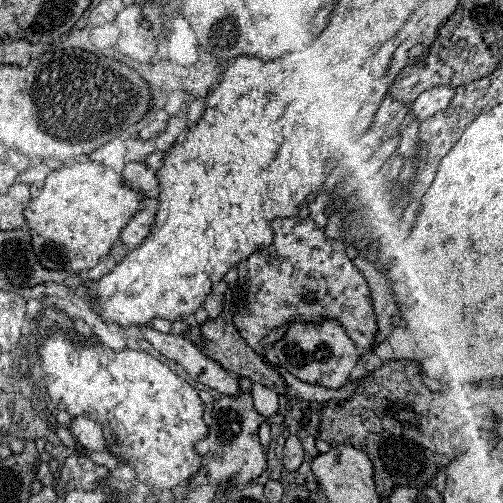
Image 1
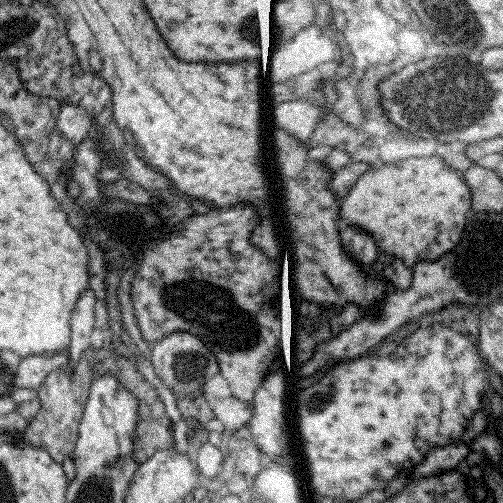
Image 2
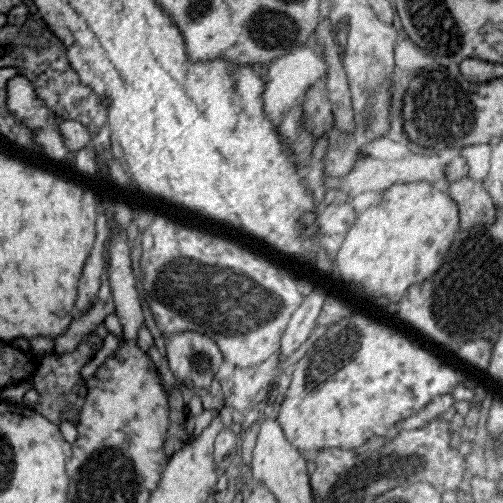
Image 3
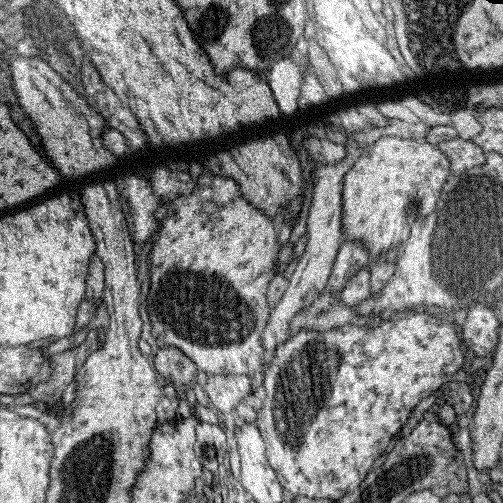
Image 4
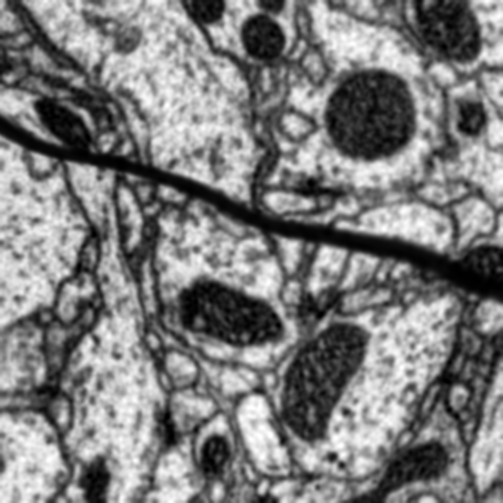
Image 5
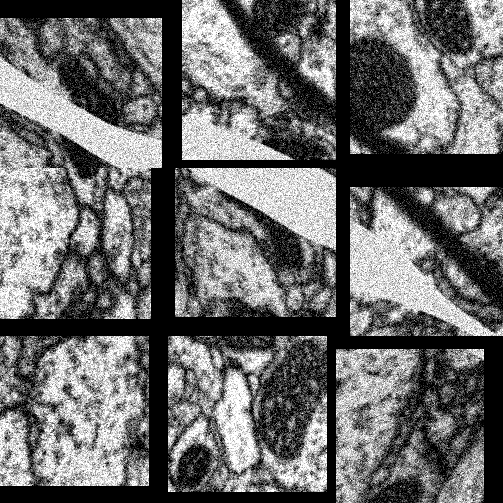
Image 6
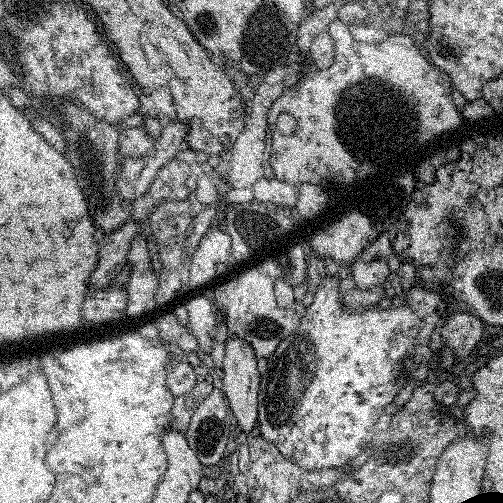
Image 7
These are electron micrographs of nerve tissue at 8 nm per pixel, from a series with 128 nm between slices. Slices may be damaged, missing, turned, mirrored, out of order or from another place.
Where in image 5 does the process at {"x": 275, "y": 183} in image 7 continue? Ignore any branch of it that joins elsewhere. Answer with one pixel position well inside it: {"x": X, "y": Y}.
{"x": 281, "y": 202}

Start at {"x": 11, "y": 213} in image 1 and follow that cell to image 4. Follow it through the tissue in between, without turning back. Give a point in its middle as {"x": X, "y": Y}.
{"x": 465, "y": 155}

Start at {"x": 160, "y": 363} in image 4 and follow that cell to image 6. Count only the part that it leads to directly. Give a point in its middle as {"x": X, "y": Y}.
{"x": 172, "y": 380}

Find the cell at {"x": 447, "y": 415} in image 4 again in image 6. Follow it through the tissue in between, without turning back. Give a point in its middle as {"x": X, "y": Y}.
{"x": 441, "y": 427}

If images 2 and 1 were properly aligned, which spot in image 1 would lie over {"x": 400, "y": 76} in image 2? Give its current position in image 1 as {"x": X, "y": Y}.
{"x": 106, "y": 76}

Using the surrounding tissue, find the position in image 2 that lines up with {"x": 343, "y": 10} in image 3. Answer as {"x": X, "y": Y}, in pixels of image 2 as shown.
{"x": 341, "y": 7}

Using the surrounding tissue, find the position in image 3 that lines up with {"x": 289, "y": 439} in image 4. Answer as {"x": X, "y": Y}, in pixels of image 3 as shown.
{"x": 306, "y": 397}

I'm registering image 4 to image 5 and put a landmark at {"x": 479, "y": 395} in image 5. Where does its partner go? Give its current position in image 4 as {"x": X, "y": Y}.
{"x": 470, "y": 402}

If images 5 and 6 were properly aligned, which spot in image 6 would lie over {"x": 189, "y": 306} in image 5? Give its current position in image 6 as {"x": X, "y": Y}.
{"x": 207, "y": 305}

